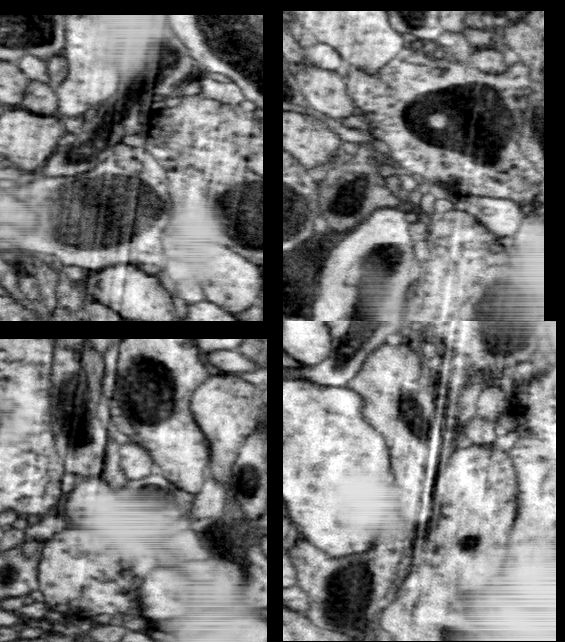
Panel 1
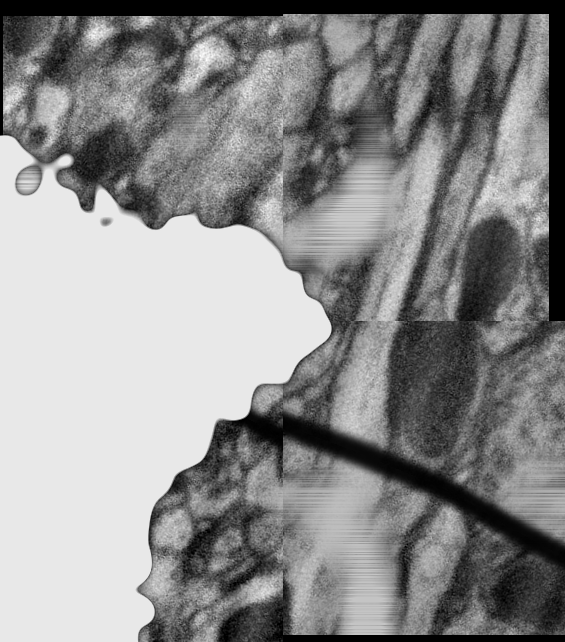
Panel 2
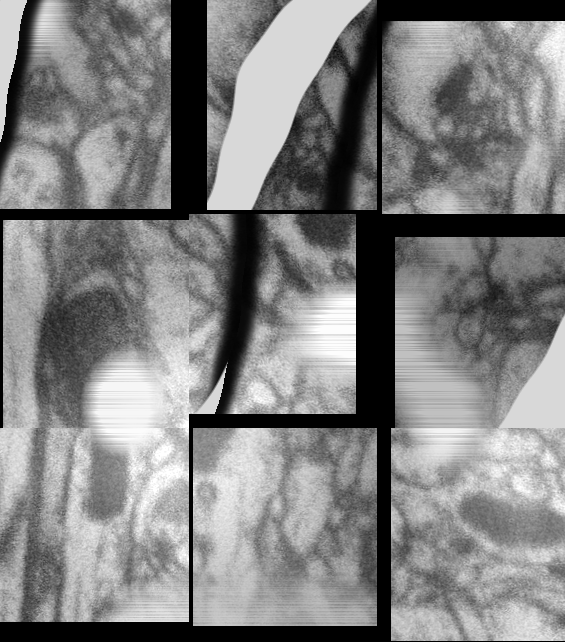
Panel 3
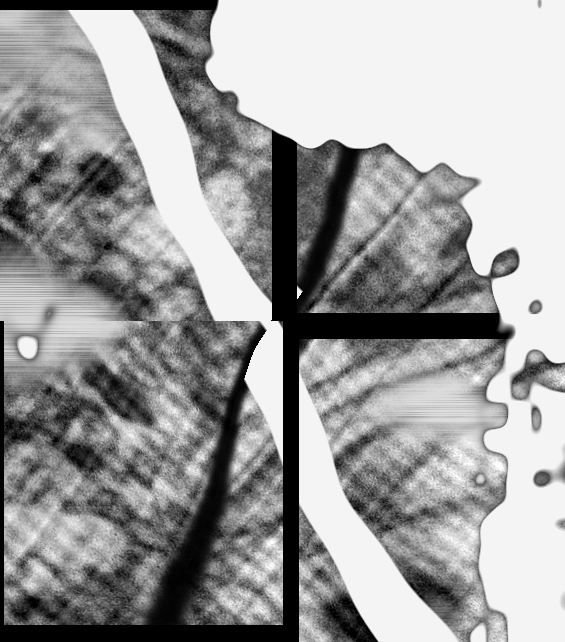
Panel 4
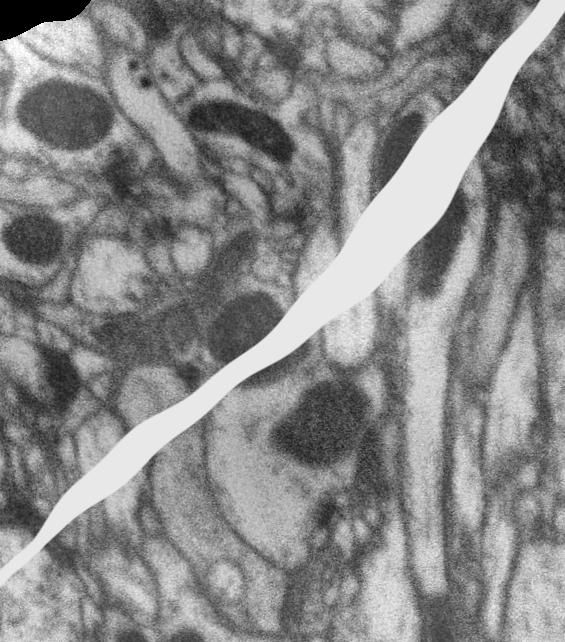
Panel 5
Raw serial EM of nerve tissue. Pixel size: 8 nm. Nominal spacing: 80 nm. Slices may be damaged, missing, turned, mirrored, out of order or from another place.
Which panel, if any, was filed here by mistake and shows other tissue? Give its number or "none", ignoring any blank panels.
1

